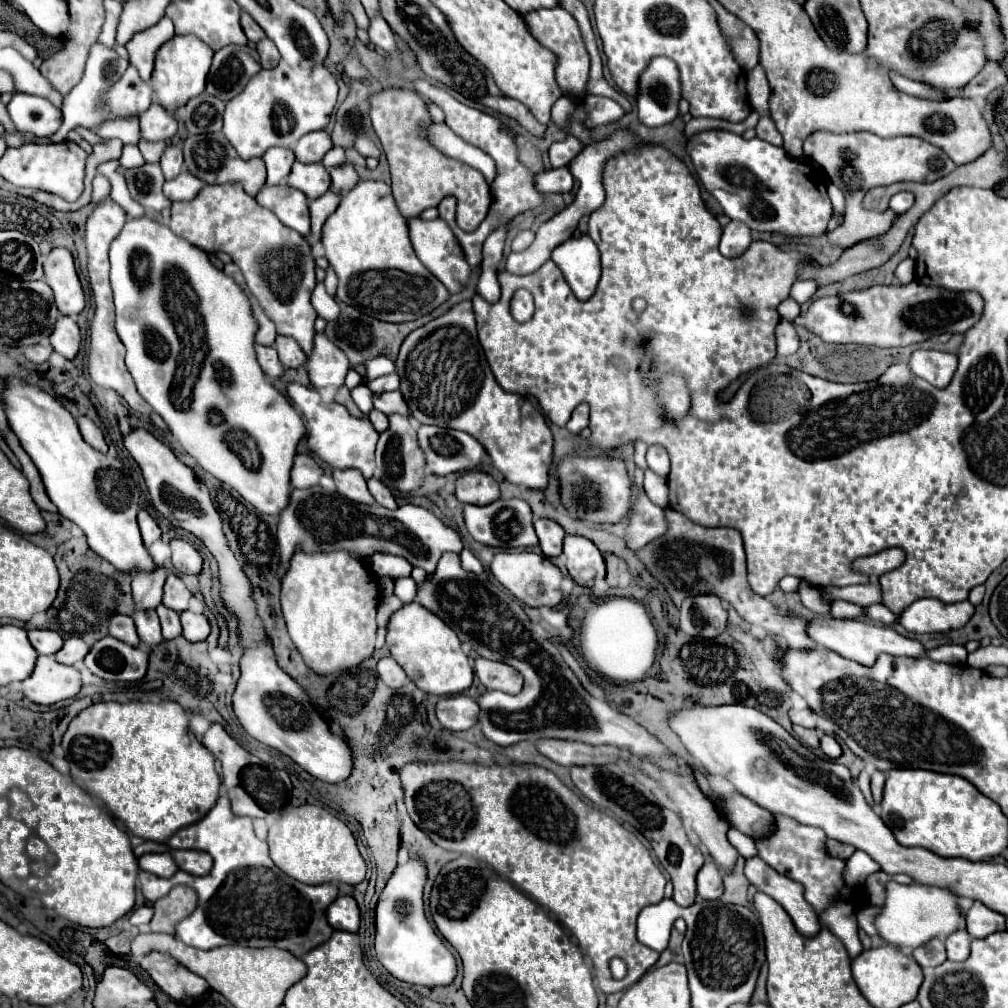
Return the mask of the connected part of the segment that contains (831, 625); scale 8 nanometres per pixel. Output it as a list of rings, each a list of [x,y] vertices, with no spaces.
[[[815,619],[809,623],[809,637],[823,649],[829,649],[849,661],[857,661],[859,665],[873,665],[881,653],[897,655],[897,657],[921,657],[925,653],[925,647],[915,641],[899,635],[897,631],[889,627],[881,627],[875,623],[865,623],[865,621],[853,621],[853,619]]]

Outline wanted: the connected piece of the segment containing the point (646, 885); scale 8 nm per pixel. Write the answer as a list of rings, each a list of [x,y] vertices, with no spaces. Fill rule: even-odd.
[[[407,763],[401,769],[405,787],[405,805],[415,825],[439,847],[471,855],[489,863],[499,875],[507,877],[521,891],[547,907],[563,923],[579,947],[591,957],[599,989],[603,993],[623,991],[633,985],[655,961],[659,953],[637,941],[635,925],[643,907],[663,899],[665,877],[653,863],[641,841],[619,825],[613,817],[581,801],[551,771],[535,765],[465,765],[465,763]],[[619,957],[627,965],[627,975],[615,981],[609,971],[609,959]]]

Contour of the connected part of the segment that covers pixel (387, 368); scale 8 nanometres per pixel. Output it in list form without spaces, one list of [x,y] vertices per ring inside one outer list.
[[[375,357],[375,359],[365,361],[365,369],[367,369],[367,373],[363,375],[363,383],[369,383],[369,381],[373,381],[385,373],[393,373],[395,363],[387,357]]]

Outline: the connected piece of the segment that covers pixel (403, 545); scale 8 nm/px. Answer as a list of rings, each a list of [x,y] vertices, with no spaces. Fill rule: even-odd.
[[[295,489],[291,493],[291,501],[279,515],[277,543],[281,551],[279,577],[285,575],[289,567],[289,559],[295,551],[295,545],[301,545],[305,551],[335,551],[347,549],[355,551],[361,557],[369,557],[373,553],[393,553],[405,557],[411,565],[433,573],[437,561],[443,553],[461,553],[463,543],[455,529],[441,523],[431,511],[417,505],[401,505],[391,511],[381,505],[359,505],[345,499],[339,493],[327,495],[323,489]]]

